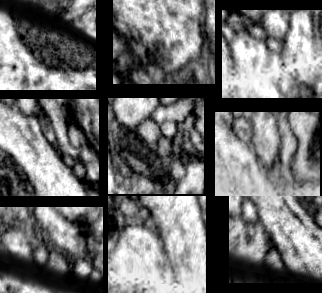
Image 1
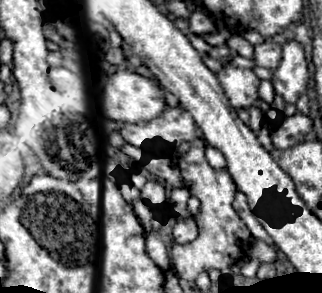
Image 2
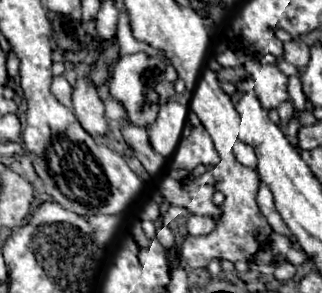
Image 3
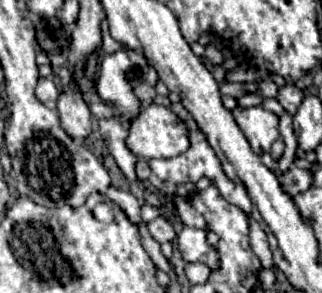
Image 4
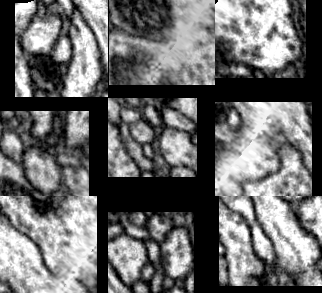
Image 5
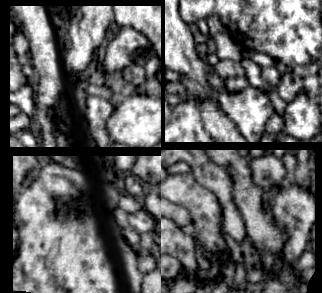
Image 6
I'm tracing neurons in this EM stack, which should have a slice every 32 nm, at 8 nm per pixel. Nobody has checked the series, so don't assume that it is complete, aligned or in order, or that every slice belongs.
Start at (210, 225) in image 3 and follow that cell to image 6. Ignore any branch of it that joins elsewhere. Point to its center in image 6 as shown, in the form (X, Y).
(168, 268)

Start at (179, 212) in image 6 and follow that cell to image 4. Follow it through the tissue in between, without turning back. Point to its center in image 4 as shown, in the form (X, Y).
(189, 215)

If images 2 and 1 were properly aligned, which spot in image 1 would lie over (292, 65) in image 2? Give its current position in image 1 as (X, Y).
(300, 38)

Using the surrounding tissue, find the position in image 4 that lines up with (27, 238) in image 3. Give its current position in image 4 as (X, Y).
(3, 235)

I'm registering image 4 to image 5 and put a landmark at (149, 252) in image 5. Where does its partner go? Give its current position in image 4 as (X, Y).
(281, 125)

